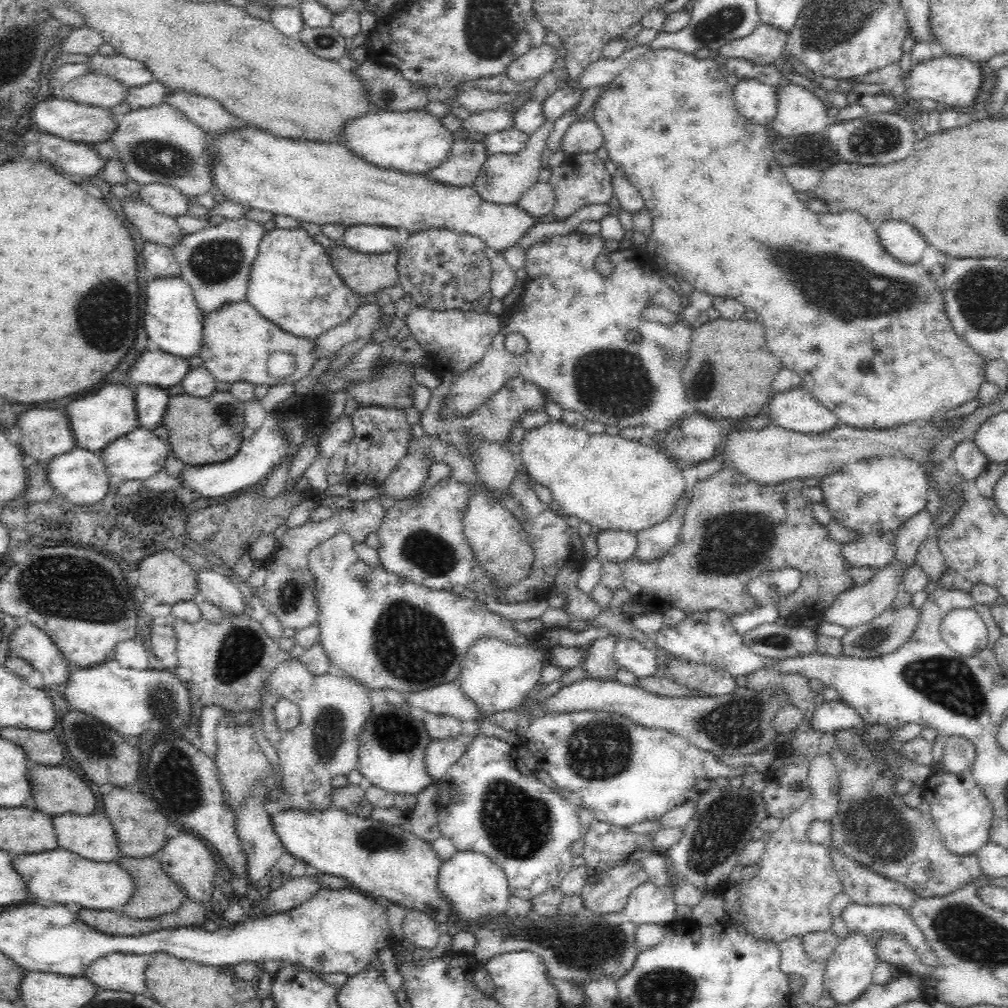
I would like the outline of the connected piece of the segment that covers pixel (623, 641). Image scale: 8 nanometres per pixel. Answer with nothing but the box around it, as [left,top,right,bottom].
[613,638,656,677]

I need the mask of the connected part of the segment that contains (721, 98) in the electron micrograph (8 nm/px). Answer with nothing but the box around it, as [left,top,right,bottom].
[591,49,987,429]

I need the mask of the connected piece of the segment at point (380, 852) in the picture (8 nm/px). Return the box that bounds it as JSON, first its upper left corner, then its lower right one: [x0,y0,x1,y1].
[270,806,451,923]

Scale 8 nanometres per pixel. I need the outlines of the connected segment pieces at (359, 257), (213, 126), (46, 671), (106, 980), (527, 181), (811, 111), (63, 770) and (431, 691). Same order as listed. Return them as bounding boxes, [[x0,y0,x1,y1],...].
[[324,243,399,294],[162,90,248,133],[8,623,70,685],[82,953,152,994],[473,121,552,205],[770,82,831,137],[27,764,98,815],[403,681,484,722]]

